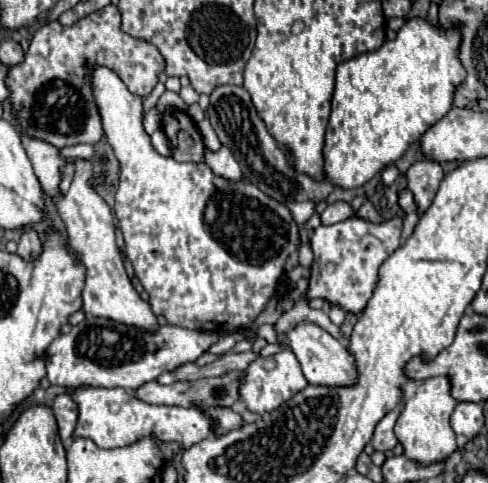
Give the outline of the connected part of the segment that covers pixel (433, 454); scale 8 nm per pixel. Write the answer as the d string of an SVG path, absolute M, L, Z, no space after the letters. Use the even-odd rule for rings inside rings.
M431 377L419 383L415 395L405 401L405 407L397 419L395 425L395 435L399 437L405 455L421 465L433 463L433 461L443 461L451 453L457 451L457 435L449 425L449 415L453 413L457 401L451 395L451 381L449 377Z

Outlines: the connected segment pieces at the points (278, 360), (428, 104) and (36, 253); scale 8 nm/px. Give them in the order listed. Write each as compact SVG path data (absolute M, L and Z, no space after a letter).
M283 349L277 355L269 357L259 357L247 367L247 377L245 377L245 387L241 387L241 401L247 405L249 411L255 413L265 413L265 411L275 411L281 403L289 401L297 391L305 389L309 383L293 355L293 351Z
M413 17L405 21L393 41L385 41L377 51L339 63L323 149L325 175L331 183L343 189L361 187L389 163L395 163L413 141L417 141L435 121L449 113L455 91L467 77L467 71L459 59L461 39L461 25L441 27L431 25L423 17Z
M25 229L23 235L21 235L21 241L19 241L19 249L17 249L17 255L21 259L27 259L27 261L35 261L39 259L43 253L43 245L37 237L37 233L33 229Z

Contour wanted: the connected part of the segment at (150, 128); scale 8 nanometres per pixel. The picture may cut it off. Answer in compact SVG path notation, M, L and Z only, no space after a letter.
M151 109L147 113L147 117L143 119L143 127L145 127L147 133L153 133L155 129L159 129L159 125L161 125L161 111L159 109Z

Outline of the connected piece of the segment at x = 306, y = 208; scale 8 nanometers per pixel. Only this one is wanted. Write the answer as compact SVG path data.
M285 201L285 205L289 207L293 219L303 225L315 211L315 203L313 201L303 201L303 203L297 203L297 201Z

